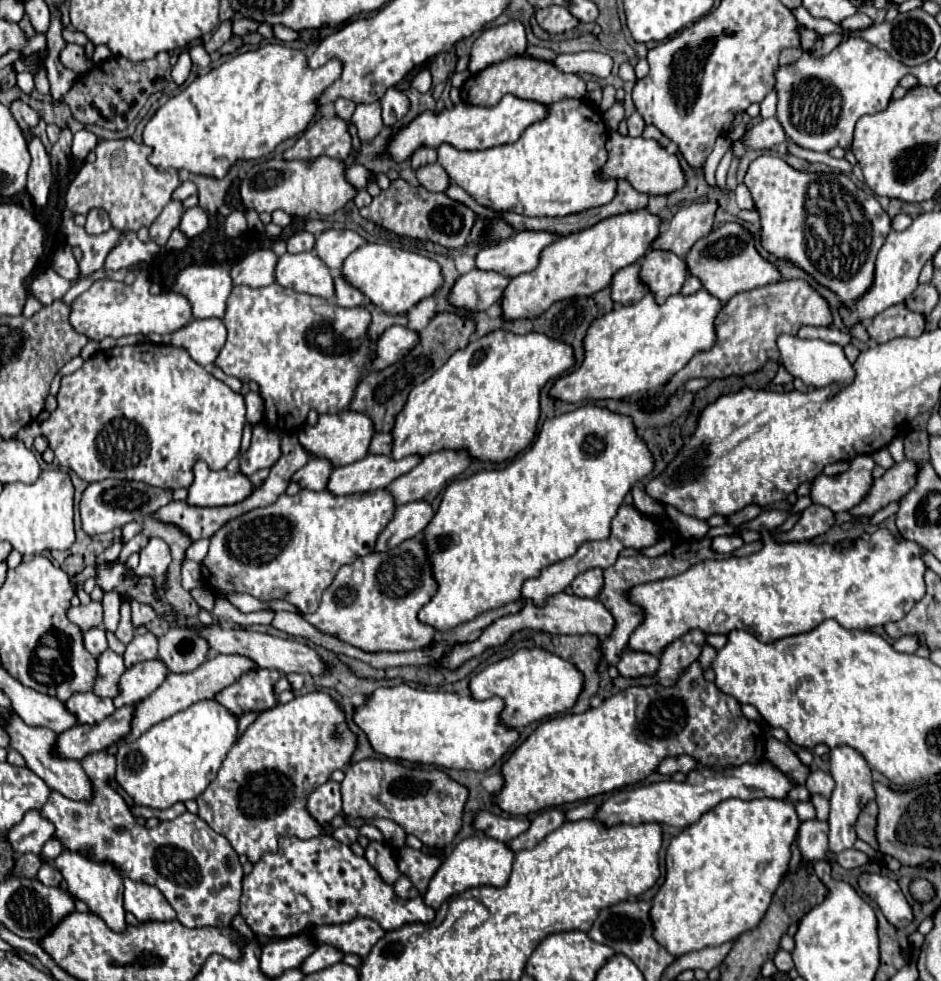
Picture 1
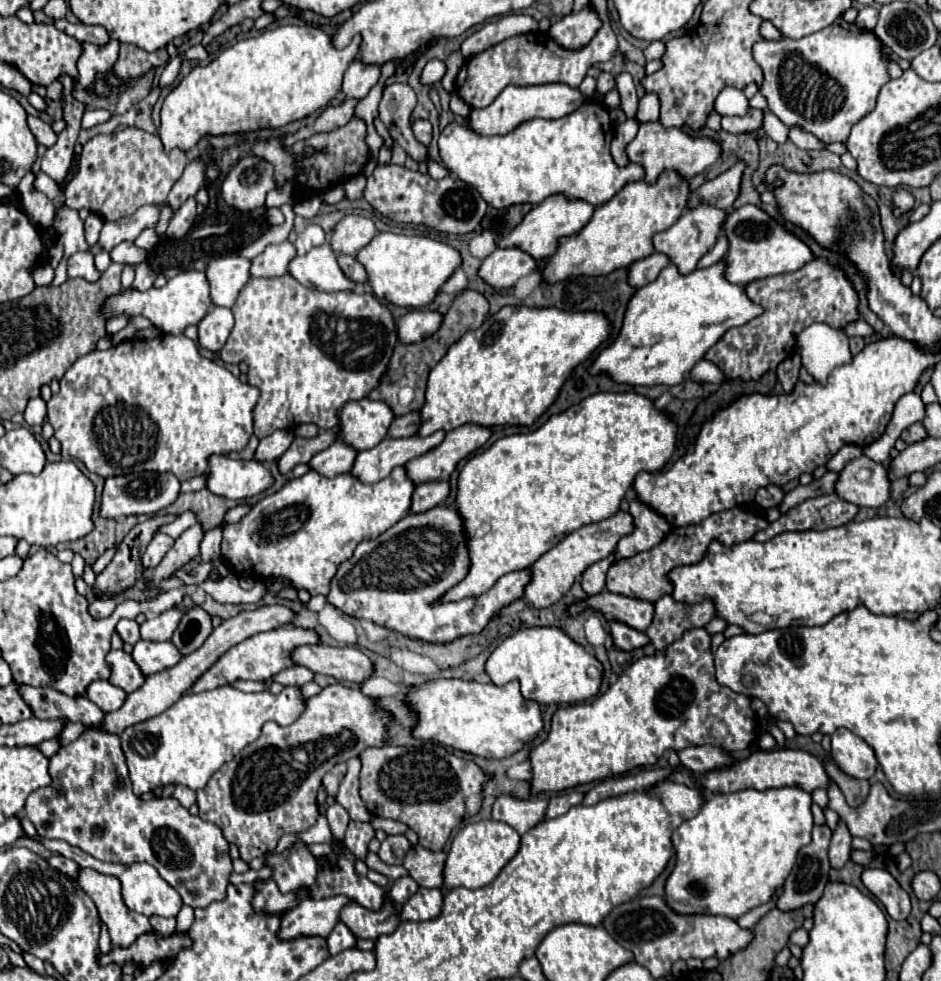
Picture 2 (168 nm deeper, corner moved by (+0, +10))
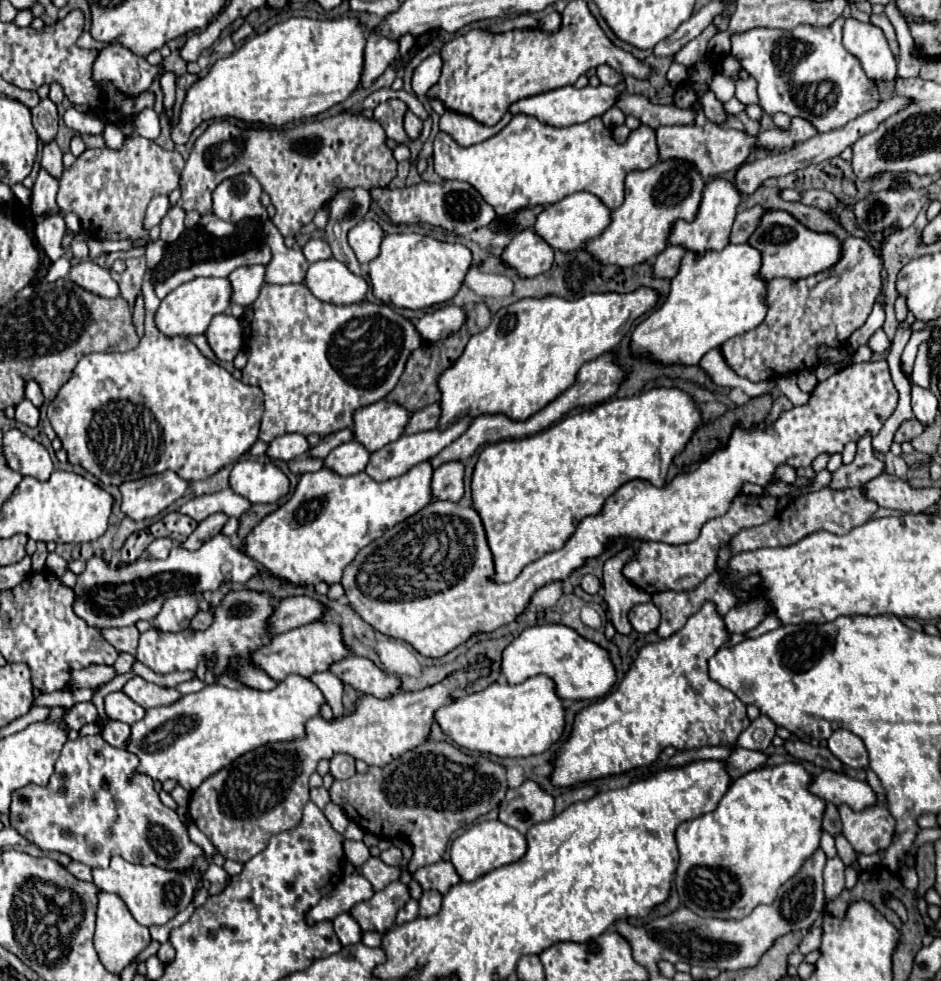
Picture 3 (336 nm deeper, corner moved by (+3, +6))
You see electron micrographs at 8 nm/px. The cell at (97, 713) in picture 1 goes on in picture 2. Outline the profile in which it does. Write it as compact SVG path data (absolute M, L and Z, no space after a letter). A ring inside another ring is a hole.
M99 680L99 682L91 682L87 686L87 692L85 696L97 704L103 712L113 712L113 710L119 710L123 706L123 700L125 700L125 692L117 686L111 686L107 680Z

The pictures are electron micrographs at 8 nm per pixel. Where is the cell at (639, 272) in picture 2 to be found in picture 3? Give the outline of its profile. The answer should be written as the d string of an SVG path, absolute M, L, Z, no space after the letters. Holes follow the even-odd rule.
M668 246L658 258L654 260L654 274L660 278L674 278L680 270L680 262L686 254L684 246Z

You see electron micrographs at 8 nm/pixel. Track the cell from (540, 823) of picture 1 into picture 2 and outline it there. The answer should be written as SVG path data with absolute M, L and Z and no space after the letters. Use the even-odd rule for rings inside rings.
M565 792L565 794L561 794L561 796L553 796L553 798L549 800L545 818L551 820L551 818L555 818L555 816L561 816L561 814L567 812L571 806L581 804L581 800L583 800L583 794L579 794L579 792Z

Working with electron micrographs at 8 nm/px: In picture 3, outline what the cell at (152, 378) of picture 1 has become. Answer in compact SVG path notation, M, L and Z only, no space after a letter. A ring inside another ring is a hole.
M162 240L146 248L148 272L142 284L146 316L140 344L128 352L94 352L84 356L76 364L72 380L60 388L58 396L48 406L48 420L66 448L70 464L80 464L106 486L120 486L122 482L146 478L164 470L172 470L190 482L206 480L220 468L240 460L258 440L264 412L262 390L236 380L220 364L208 360L188 338L168 338L154 326L154 310L160 306L160 298L154 294L150 272L162 260L164 250L166 244Z

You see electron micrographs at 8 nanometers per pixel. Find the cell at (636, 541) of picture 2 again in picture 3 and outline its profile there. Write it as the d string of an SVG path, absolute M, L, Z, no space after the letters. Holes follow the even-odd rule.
M626 548L604 564L604 600L612 614L612 624L620 634L630 634L632 630L628 622L630 608L642 602L650 602L650 594L638 590L622 576L622 566L634 554L636 554L636 548Z

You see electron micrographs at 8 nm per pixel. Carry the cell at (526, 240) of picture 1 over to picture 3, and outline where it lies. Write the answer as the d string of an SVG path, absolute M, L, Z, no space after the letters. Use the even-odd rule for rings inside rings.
M576 192L556 204L550 204L536 218L534 230L540 232L540 236L544 236L544 240L548 240L548 244L552 244L552 248L556 248L560 252L570 252L570 250L582 248L588 240L600 236L604 232L604 228L612 222L610 214L612 214L612 210L598 196L594 196L590 192Z

